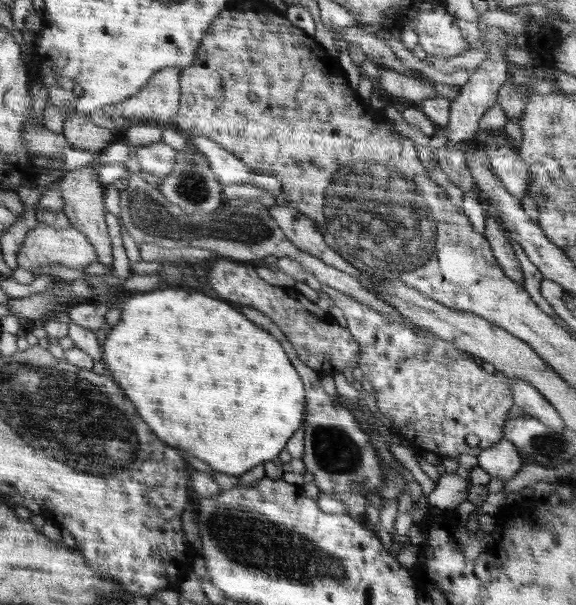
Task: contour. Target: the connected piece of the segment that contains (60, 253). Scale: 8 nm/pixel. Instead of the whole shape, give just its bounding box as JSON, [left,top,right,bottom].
[16,220,96,273]

